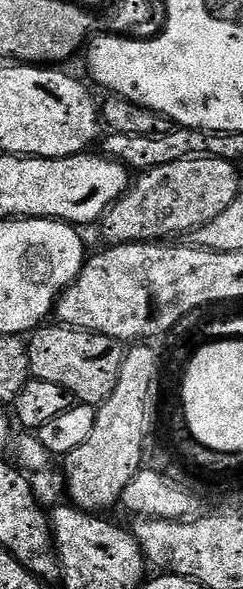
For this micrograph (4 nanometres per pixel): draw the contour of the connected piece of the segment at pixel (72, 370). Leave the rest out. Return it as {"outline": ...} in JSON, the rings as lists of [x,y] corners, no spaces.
{"outline":[[[49,326],[38,327],[27,340],[30,377],[43,382],[56,382],[58,386],[63,386],[63,390],[71,390],[74,401],[99,406],[109,397],[111,390],[115,390],[119,382],[119,370],[123,359],[122,345],[98,332],[84,332],[82,328],[45,327]]]}

